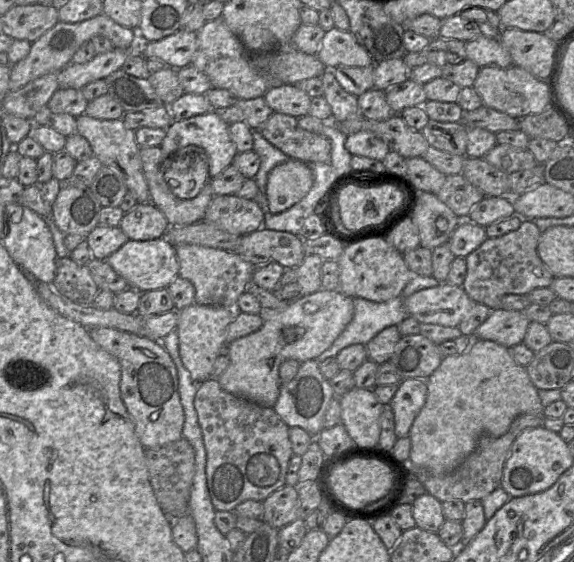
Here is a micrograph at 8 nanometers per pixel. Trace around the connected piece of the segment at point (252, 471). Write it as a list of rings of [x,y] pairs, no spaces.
[[[216,378],[198,384],[194,407],[206,451],[207,487],[216,511],[233,512],[246,500],[263,502],[286,485],[285,477],[294,453],[289,427],[273,408],[226,392]]]

